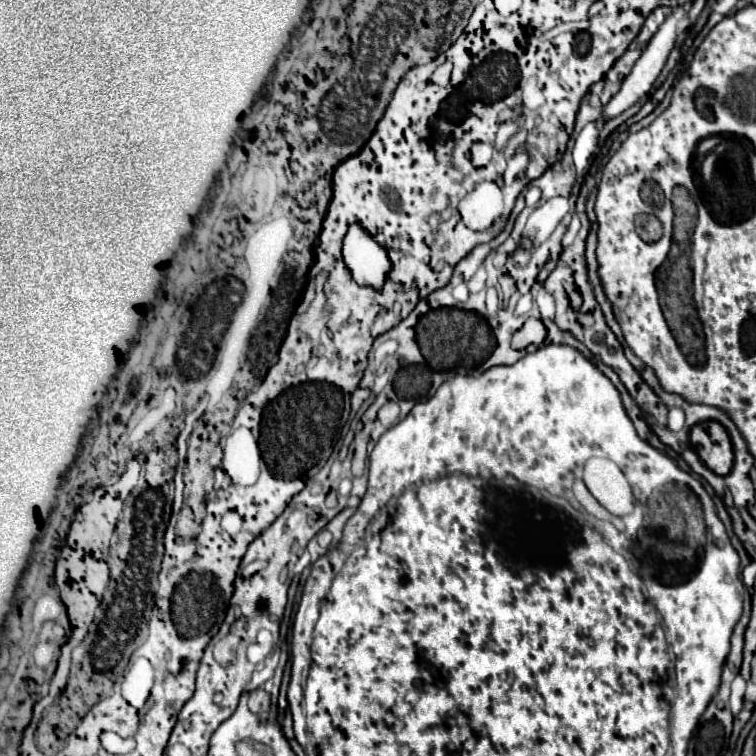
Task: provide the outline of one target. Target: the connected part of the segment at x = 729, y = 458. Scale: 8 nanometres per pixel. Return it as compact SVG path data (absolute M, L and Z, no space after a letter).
M706 420L692 428L690 444L700 460L716 474L724 476L730 472L734 464L732 442L726 428L720 422Z

